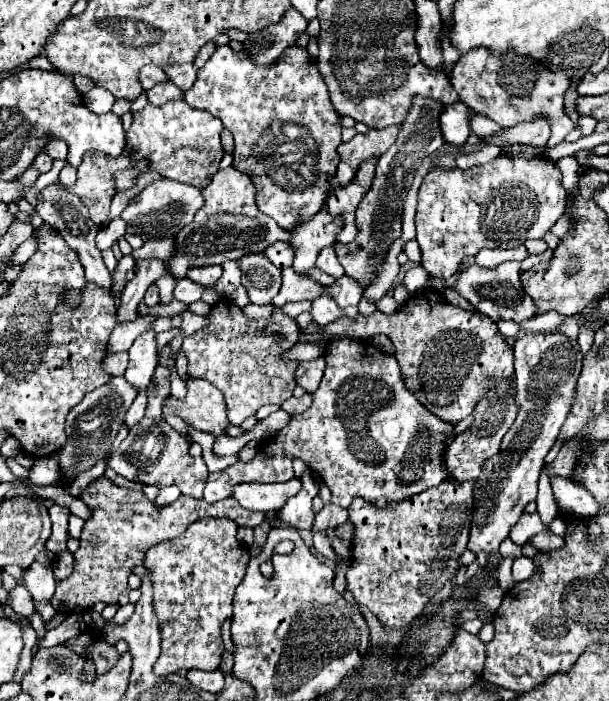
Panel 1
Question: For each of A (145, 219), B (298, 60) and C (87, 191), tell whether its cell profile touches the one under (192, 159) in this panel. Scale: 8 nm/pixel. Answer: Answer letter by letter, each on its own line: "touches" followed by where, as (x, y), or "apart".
A: touches (183, 182)
B: touches (204, 111)
C: touches (139, 158)

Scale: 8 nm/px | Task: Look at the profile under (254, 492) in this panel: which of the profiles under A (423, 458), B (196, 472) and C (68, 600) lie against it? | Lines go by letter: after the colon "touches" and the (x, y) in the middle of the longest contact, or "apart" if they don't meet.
A: touches (259, 482)
B: apart
C: touches (246, 508)

